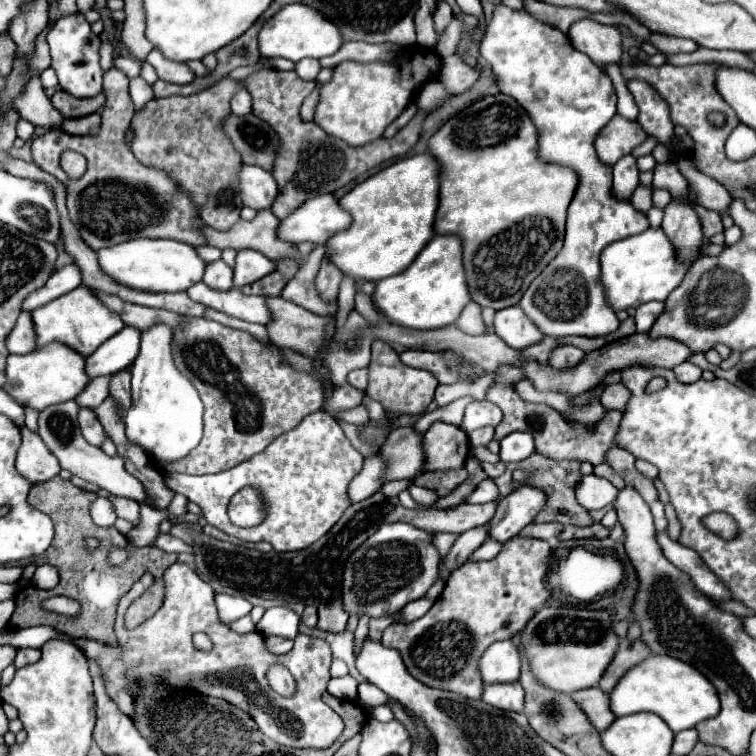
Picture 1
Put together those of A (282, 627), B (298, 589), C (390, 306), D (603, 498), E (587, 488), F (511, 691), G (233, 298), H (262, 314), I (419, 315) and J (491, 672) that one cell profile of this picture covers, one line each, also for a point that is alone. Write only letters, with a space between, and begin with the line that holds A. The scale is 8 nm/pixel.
A
B
C I
D E
F
G H
J

